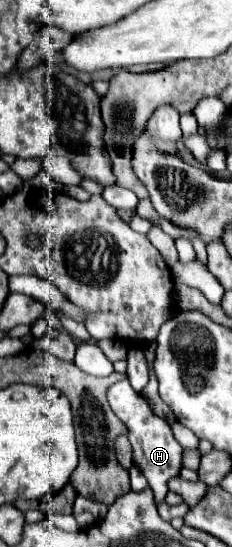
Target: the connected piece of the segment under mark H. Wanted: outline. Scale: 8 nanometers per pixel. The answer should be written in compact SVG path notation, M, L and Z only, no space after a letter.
M122 379L108 389L108 403L110 403L112 411L116 413L116 417L128 427L128 439L130 439L132 449L134 449L134 465L148 479L148 485L154 491L154 501L156 501L156 505L160 505L168 493L166 481L170 477L176 477L182 469L182 447L180 447L180 443L174 439L170 425L164 419L154 415L154 411L146 403L146 399L130 387L128 379Z

